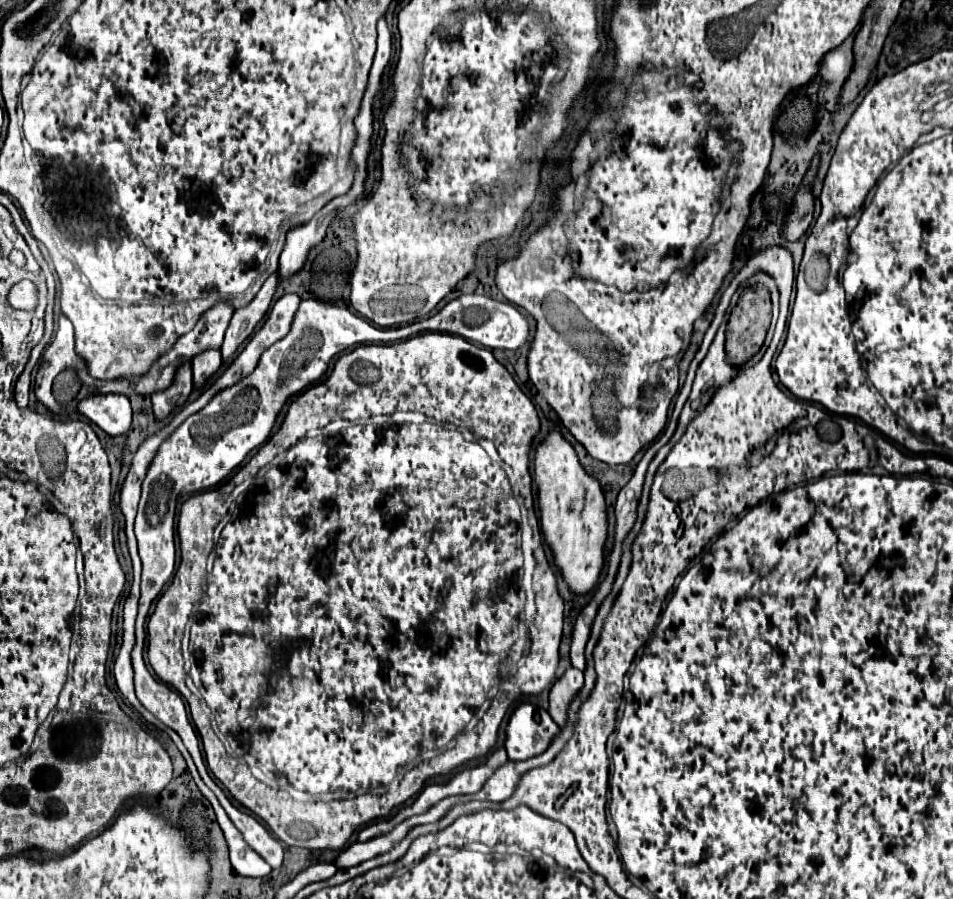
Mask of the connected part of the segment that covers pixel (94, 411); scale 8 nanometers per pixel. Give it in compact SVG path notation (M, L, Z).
M94 395L84 397L78 403L78 409L82 415L86 415L92 423L96 423L102 431L116 437L128 431L132 421L132 409L126 395Z

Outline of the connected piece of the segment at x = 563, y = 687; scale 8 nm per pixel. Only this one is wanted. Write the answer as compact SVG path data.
M568 667L564 671L564 675L558 677L556 683L552 685L550 697L548 697L548 701L550 701L550 709L548 711L550 711L550 715L554 717L554 721L558 725L564 725L564 721L566 721L566 707L568 707L570 699L578 693L582 683L584 683L582 671L574 669L574 667Z

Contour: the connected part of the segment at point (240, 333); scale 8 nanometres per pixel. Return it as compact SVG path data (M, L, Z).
M278 271L264 281L262 289L256 293L256 297L250 301L250 305L234 311L234 317L226 329L224 343L220 347L224 359L232 357L234 351L254 333L256 325L262 321L262 317L266 315L266 311L272 303L276 287L278 287Z

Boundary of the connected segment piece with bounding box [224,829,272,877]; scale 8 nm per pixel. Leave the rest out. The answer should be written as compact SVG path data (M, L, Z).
M238 829L224 831L224 837L226 837L228 849L230 849L232 867L236 869L238 875L244 875L244 877L266 877L272 871L272 867L244 843L242 835L238 833Z

